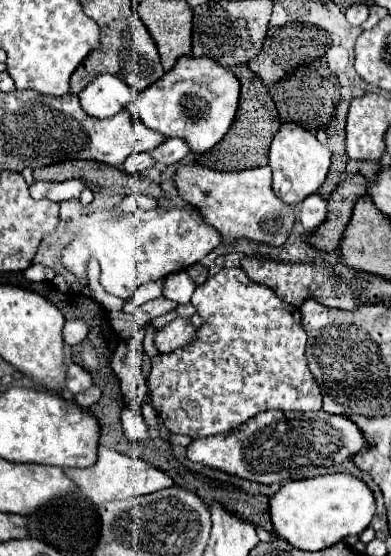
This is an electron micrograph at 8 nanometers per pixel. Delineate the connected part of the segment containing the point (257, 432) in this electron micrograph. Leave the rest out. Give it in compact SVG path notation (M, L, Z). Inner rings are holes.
M266 410L258 416L244 422L240 428L232 430L230 434L216 434L208 438L196 438L190 446L186 456L194 462L206 464L210 468L224 470L228 474L236 474L246 480L254 480L260 484L274 484L274 482L288 482L308 478L306 474L314 468L328 468L340 464L342 460L350 458L352 454L360 452L366 446L362 432L356 428L352 420L346 416L334 416L324 410L318 412L280 412L280 410Z

